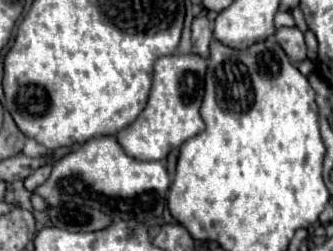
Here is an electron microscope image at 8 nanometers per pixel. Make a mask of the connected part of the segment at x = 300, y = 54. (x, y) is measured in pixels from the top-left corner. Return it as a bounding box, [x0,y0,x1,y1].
[276,27,306,63]

